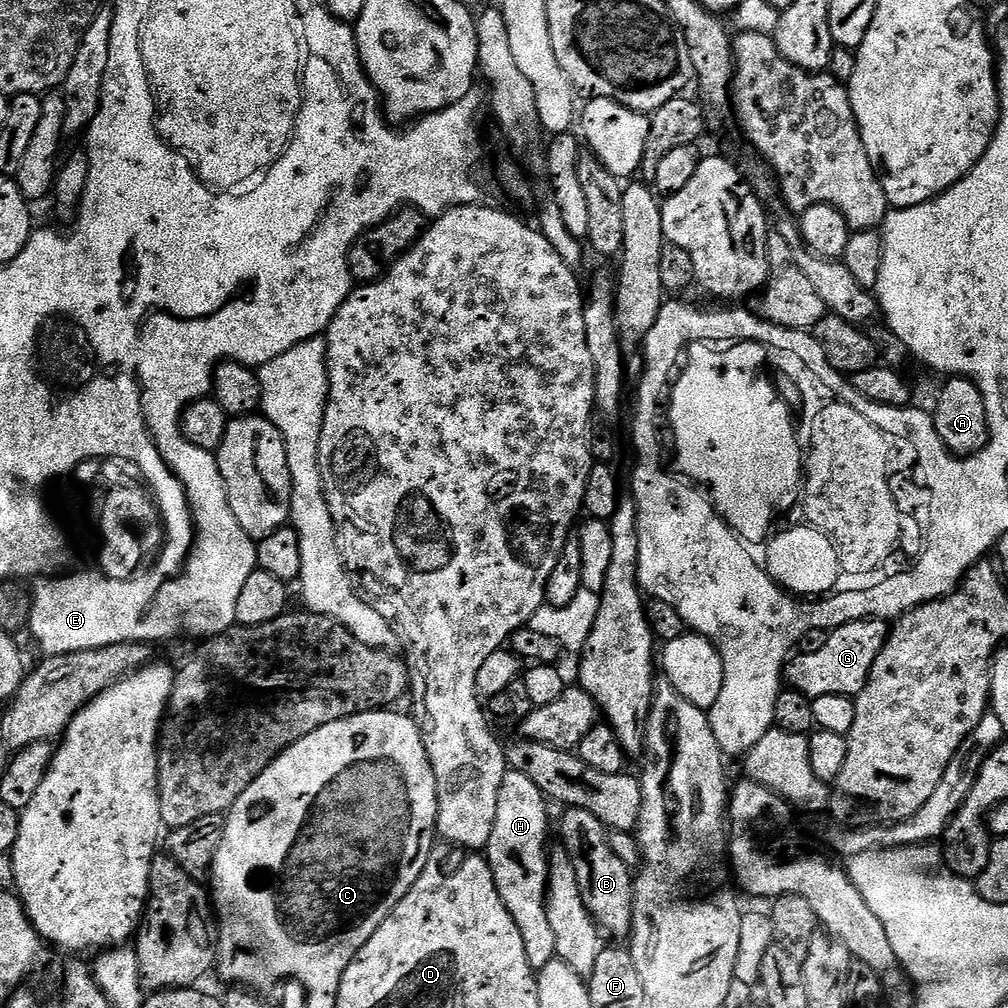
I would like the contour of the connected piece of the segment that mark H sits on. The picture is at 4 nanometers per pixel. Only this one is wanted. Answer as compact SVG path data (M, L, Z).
M511 770L505 771L502 786L498 786L498 810L494 814L494 830L490 834L490 842L486 849L486 859L490 870L494 874L494 886L498 886L498 894L510 910L510 918L514 918L514 926L522 933L522 946L526 946L526 958L533 970L546 967L551 960L556 959L554 950L554 934L550 921L546 918L548 905L548 807L549 801L526 778L526 774L518 774Z

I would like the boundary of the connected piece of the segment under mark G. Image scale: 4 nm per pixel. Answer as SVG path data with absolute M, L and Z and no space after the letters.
M859 620L843 624L841 628L834 628L828 632L828 641L822 650L815 654L800 652L793 655L786 665L787 687L812 697L813 700L822 698L823 695L844 695L854 698L865 686L870 678L870 672L878 654L882 654L882 646L886 646L890 624L887 620Z

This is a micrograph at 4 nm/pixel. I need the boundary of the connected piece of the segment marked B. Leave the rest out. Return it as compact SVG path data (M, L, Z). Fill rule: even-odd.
M564 808L564 817L560 820L560 836L562 847L570 854L570 862L574 862L574 870L578 874L578 886L582 886L582 898L584 904L590 910L593 920L605 933L612 936L627 937L632 930L632 889L634 887L633 869L618 854L614 854L609 829L604 827L590 810L578 810L577 808Z

